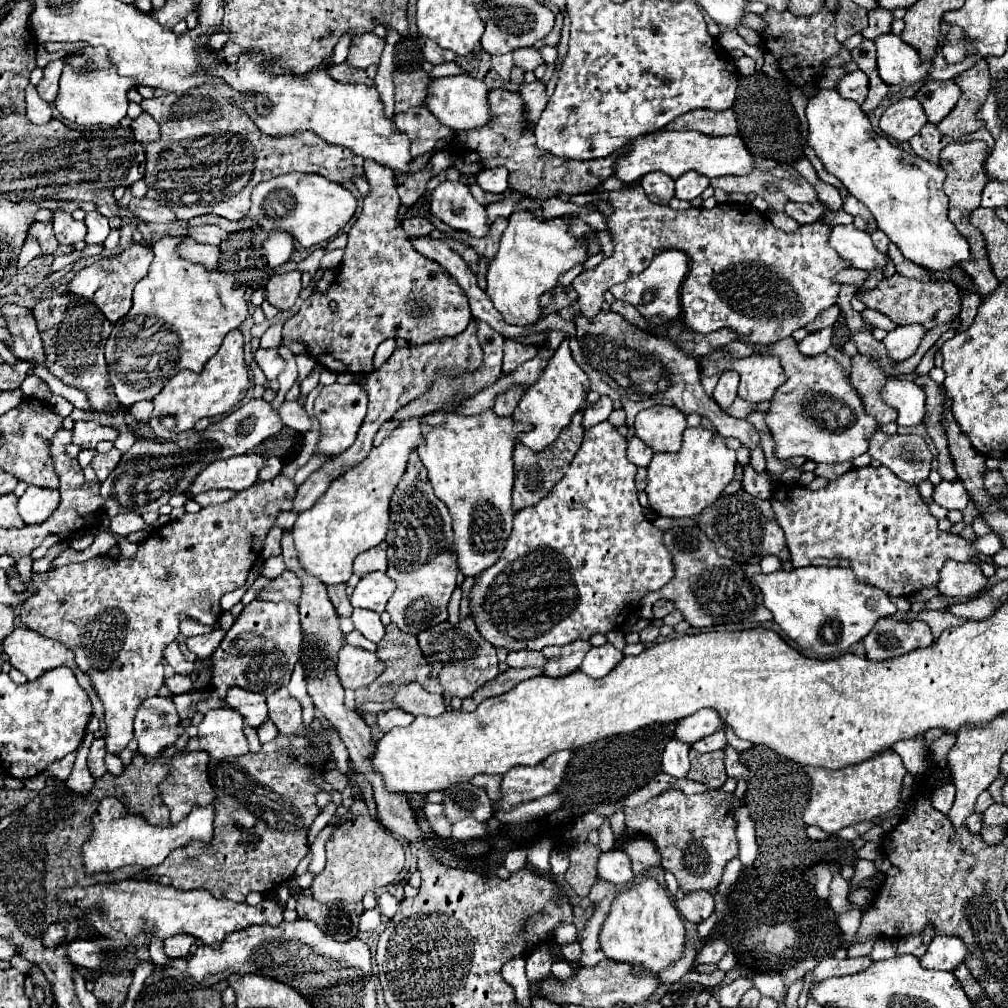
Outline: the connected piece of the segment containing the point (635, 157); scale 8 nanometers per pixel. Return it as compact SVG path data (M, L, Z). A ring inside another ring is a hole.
M657 131L651 135L637 137L629 145L631 151L615 163L615 175L625 183L633 183L651 171L663 171L673 179L679 179L687 171L697 171L713 179L725 175L749 175L755 169L753 157L739 135L709 137L697 131Z

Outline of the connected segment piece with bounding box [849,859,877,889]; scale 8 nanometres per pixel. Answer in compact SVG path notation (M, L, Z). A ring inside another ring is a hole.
M859 859L857 861L857 865L855 865L855 875L853 875L853 879L851 879L851 889L855 889L863 879L867 879L867 877L873 877L877 873L877 869L875 869L875 865L873 865L873 861L867 861L867 859Z

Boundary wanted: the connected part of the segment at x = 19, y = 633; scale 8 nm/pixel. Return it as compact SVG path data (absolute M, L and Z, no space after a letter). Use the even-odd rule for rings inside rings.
M19 627L19 629L15 629L11 635L7 635L7 637L3 639L3 653L9 657L9 663L11 663L15 669L19 669L23 675L27 675L27 679L29 679L29 681L37 679L39 675L43 675L45 671L55 669L55 667L61 667L61 665L71 667L71 669L75 671L77 681L81 683L81 687L83 687L85 691L89 691L87 695L89 695L89 699L91 699L91 703L93 703L93 715L95 715L97 719L101 719L101 721L103 721L103 705L101 705L101 701L99 701L97 693L91 693L91 683L89 683L89 677L87 677L85 673L81 673L81 671L79 671L79 667L75 665L75 659L73 659L73 651L71 651L69 647L65 647L65 645L63 645L63 643L59 643L59 641L53 641L53 639L43 637L43 635L39 635L37 631L33 631L33 629Z

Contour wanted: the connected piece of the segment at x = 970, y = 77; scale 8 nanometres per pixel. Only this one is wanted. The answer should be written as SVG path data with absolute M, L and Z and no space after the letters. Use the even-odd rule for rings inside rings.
M979 59L973 67L963 71L963 75L955 77L957 85L961 87L963 95L955 109L937 125L943 135L953 137L959 141L963 135L969 135L981 127L985 127L983 121L977 119L979 107L987 99L989 87L991 87L991 75L985 59Z

